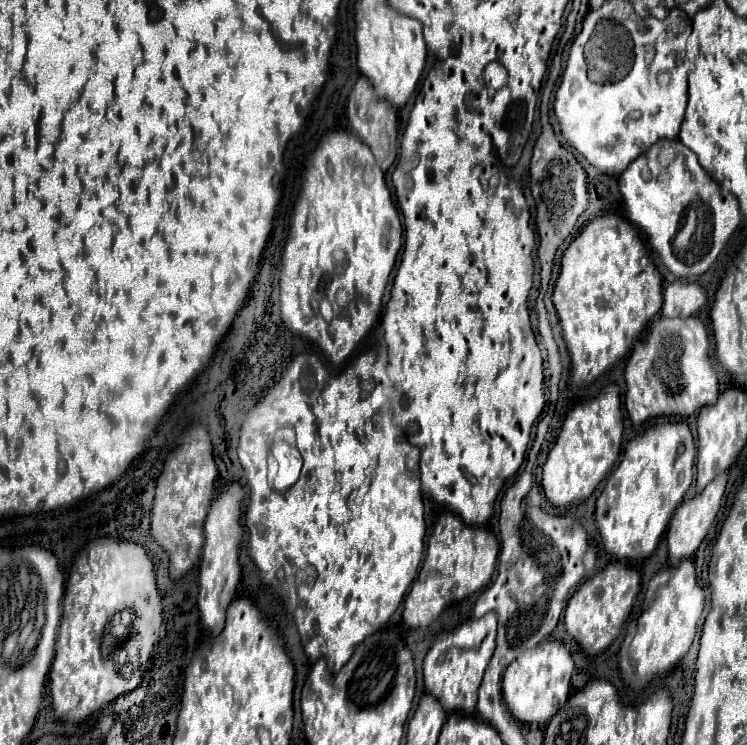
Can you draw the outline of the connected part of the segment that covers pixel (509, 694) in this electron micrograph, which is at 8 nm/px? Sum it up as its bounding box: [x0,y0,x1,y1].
[502,639,574,725]

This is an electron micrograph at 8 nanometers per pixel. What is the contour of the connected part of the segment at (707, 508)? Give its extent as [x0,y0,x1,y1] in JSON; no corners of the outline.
[666,471,728,563]

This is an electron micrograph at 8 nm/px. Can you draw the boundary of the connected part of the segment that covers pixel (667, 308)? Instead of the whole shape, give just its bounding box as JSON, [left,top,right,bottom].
[662,281,706,317]

